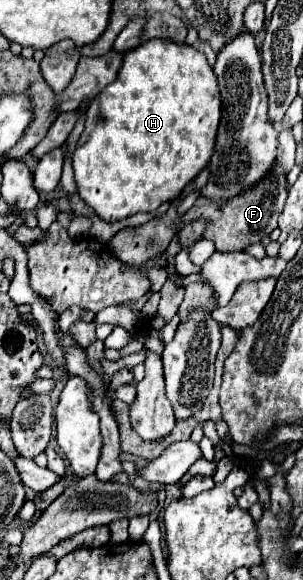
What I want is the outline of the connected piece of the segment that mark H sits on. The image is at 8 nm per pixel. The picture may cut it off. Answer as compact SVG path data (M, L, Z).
M150 39L144 41L140 47L126 51L124 59L122 59L122 69L118 71L118 77L114 83L106 85L106 89L102 89L88 105L86 111L86 127L84 133L80 135L80 141L76 145L76 151L72 155L72 165L74 165L74 181L78 187L78 195L84 199L86 205L90 205L96 215L104 221L120 221L126 219L130 215L136 213L150 213L156 211L162 203L172 201L176 195L180 195L180 191L208 165L212 153L214 153L214 141L216 141L216 131L218 131L218 123L220 123L220 93L218 93L218 81L214 77L212 67L206 61L206 55L190 45L178 45L174 41L166 41L166 39Z

